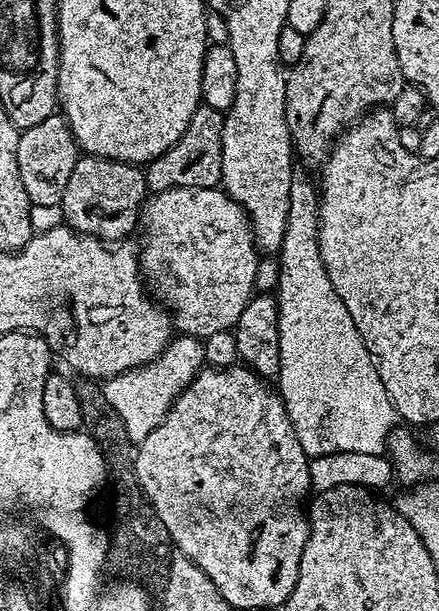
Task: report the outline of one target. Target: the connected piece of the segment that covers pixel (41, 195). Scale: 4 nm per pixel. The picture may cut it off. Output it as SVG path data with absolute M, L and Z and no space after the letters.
M56 115L37 123L37 127L29 127L19 134L17 143L17 168L21 171L21 183L25 183L25 195L29 195L32 205L58 205L65 195L65 183L69 183L69 175L79 161L81 150L75 143L75 136L67 126L67 118Z

